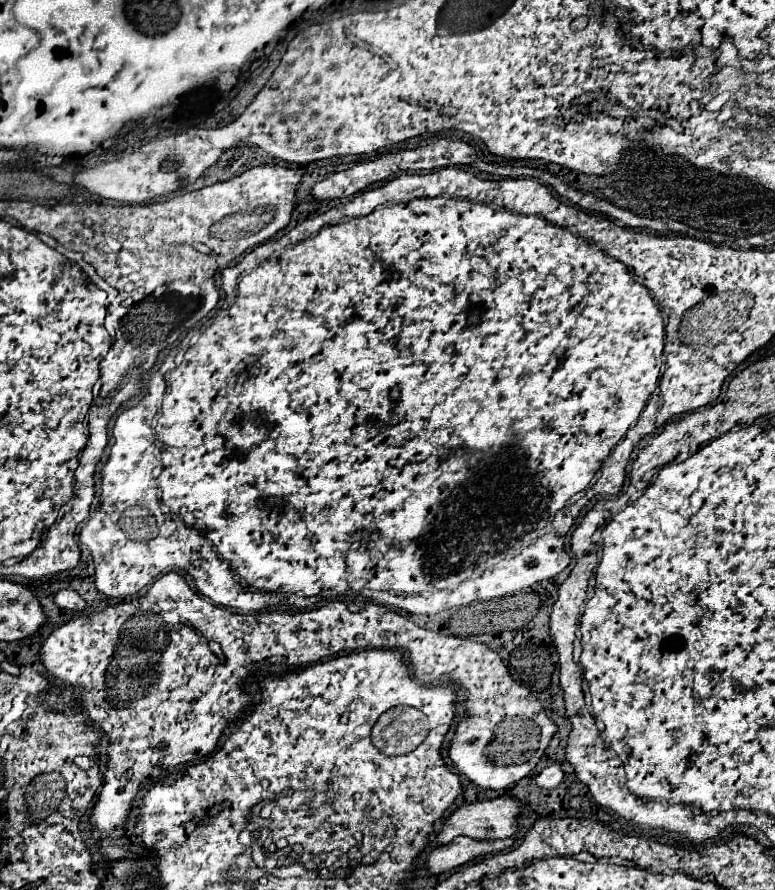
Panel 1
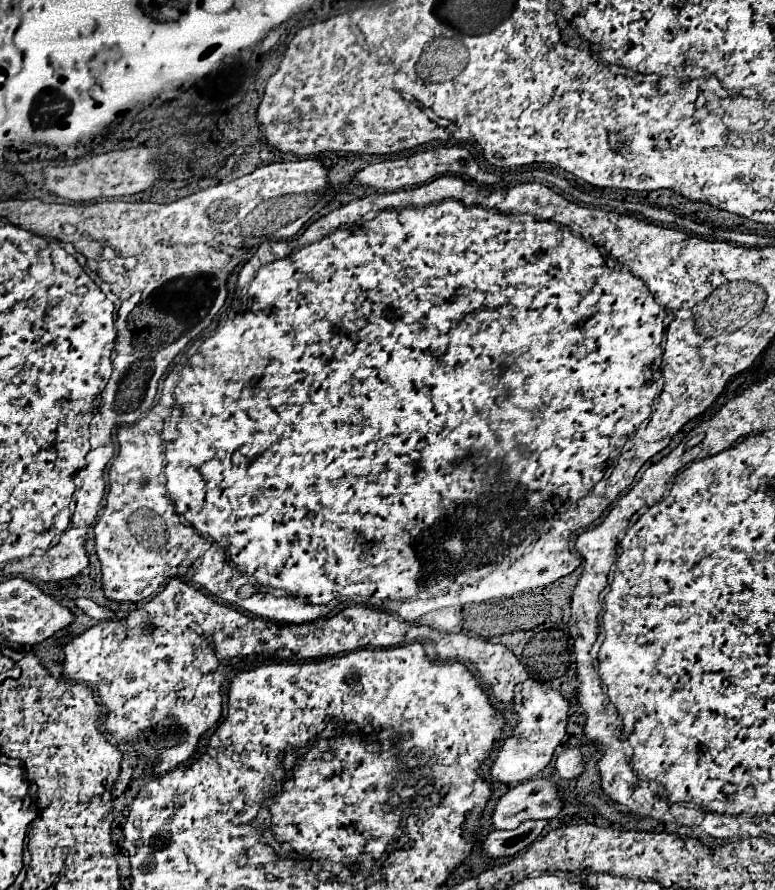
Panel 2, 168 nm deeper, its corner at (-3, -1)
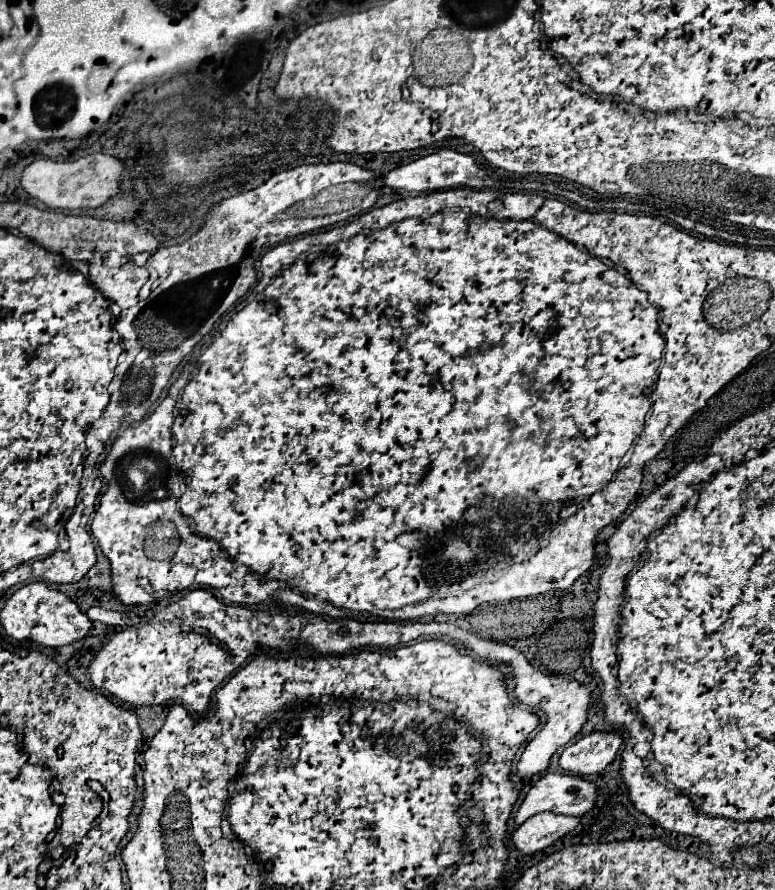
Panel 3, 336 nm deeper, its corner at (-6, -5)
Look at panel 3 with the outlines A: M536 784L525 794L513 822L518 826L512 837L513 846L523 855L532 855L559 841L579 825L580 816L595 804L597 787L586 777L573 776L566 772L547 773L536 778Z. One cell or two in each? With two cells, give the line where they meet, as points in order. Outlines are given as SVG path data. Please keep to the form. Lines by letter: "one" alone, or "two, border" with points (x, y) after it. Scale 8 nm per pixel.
A: two, border (579, 817), (552, 811), (541, 811), (528, 817), (518, 827)

